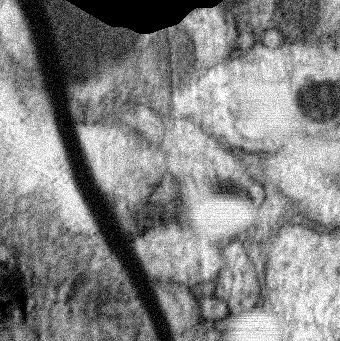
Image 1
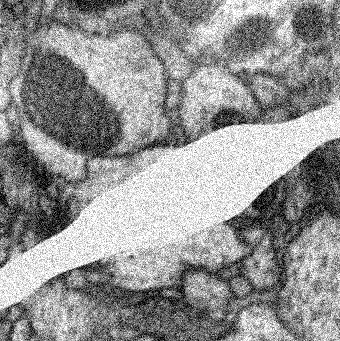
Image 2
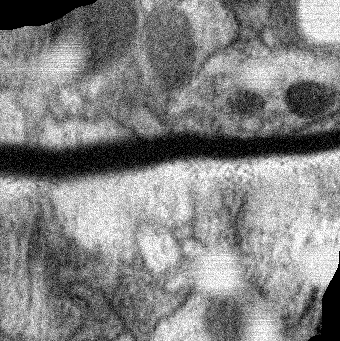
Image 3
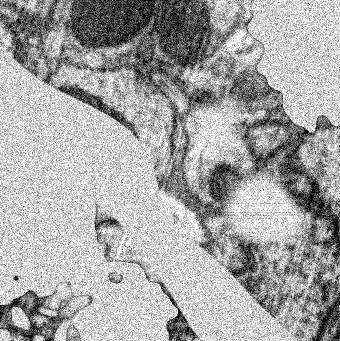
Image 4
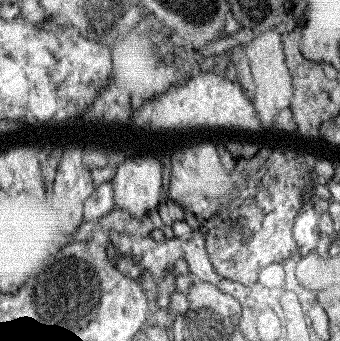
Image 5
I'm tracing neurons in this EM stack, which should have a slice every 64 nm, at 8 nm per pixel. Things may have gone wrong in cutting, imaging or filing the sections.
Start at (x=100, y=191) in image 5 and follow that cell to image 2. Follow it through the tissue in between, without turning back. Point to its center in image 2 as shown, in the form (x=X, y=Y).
(x=242, y=289)

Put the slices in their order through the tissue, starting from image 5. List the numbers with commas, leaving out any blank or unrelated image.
5, 1, 3, 4, 2

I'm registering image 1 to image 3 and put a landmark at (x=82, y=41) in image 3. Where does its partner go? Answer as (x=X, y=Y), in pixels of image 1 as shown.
(x=83, y=57)

